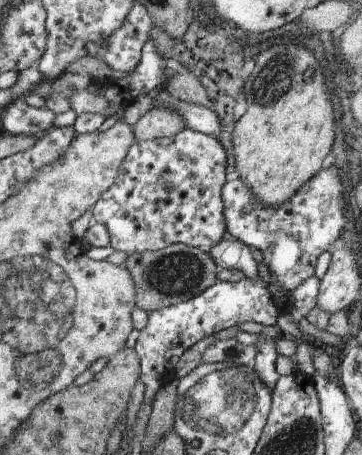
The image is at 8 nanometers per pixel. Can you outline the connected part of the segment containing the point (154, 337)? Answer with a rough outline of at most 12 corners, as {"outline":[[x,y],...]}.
{"outline":[[260,278],[150,311],[134,348],[152,406],[203,338],[279,313]]}

